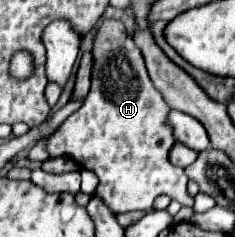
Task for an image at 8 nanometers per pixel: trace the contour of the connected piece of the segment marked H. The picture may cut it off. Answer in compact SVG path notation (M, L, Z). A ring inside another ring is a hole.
M101 20L93 44L93 80L85 104L71 114L59 130L47 138L49 158L71 156L79 166L97 174L99 196L113 212L147 210L161 194L193 208L187 192L187 174L169 162L169 150L177 142L169 124L169 104L153 86L141 50L125 34L119 20Z

